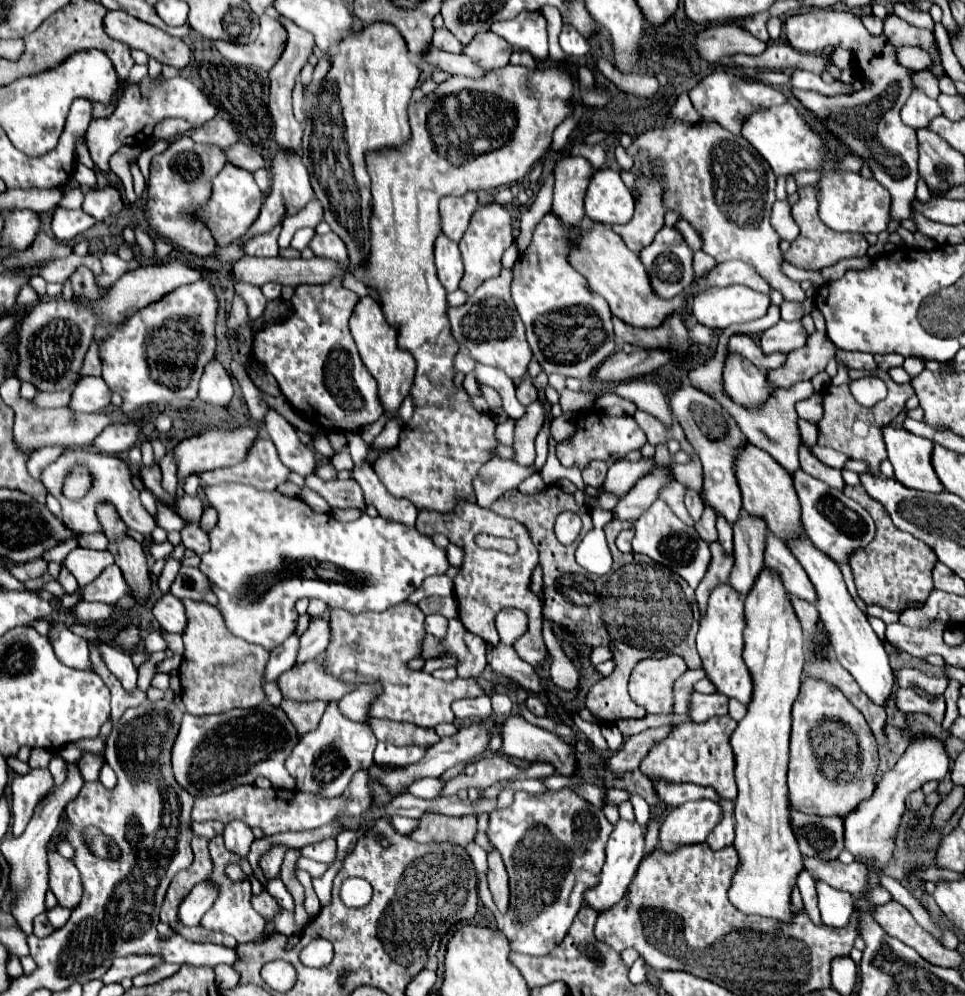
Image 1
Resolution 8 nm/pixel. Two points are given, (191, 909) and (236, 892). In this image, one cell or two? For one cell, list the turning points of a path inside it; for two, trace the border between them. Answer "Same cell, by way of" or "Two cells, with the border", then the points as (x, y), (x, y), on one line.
Two cells, with the border (200, 925), (203, 915), (213, 907), (218, 897), (218, 885), (214, 884), (214, 881), (210, 879)

